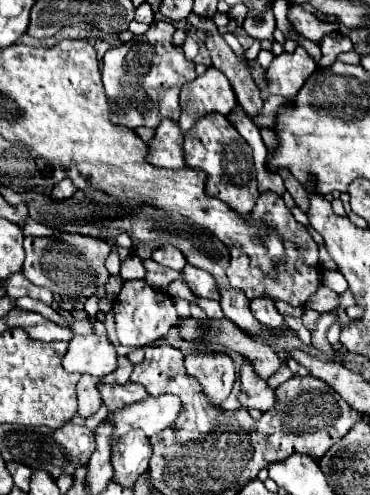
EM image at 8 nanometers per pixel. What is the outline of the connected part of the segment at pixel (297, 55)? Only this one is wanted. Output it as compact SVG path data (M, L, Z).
M296 48L294 54L280 54L272 60L268 72L268 84L260 90L260 96L266 100L270 94L284 96L292 100L306 78L316 70L316 62L304 48Z

